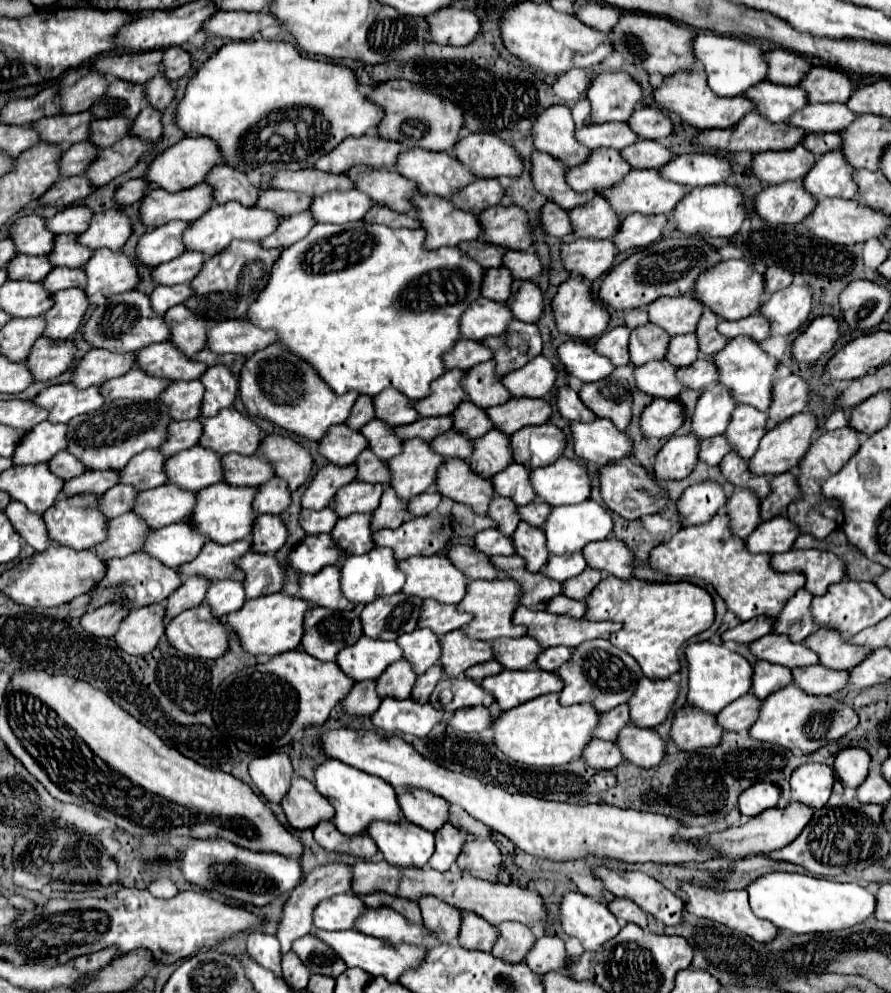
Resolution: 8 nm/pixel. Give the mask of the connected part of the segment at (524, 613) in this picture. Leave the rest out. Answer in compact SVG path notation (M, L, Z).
M524 606L516 608L512 622L526 626L528 636L536 638L542 648L550 646L576 646L594 638L608 638L612 632L620 630L620 624L614 622L588 622L572 620L570 616L556 616L548 612L534 612Z

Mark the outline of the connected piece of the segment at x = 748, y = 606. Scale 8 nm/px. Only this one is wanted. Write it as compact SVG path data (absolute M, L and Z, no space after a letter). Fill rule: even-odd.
M716 514L702 526L680 528L680 532L674 534L670 542L660 544L650 552L650 566L658 572L664 572L666 576L696 576L706 584L712 584L712 588L724 600L726 608L734 612L740 622L756 616L776 618L784 606L784 600L792 598L796 590L804 588L806 582L806 578L798 572L774 572L770 568L768 554L750 554L744 550L744 540L730 532L728 516L724 514Z

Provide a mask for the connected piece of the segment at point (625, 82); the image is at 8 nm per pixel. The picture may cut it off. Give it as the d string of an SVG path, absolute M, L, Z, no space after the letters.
M602 72L592 78L588 88L592 104L592 122L626 122L638 104L642 104L642 88L626 72Z

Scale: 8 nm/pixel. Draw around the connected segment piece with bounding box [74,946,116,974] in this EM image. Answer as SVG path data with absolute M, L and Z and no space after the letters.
M110 946L110 948L104 948L104 950L98 950L98 952L92 952L92 954L84 954L84 956L78 956L74 960L74 966L80 974L92 974L92 972L98 972L100 968L104 968L106 964L112 962L116 954L116 948Z

